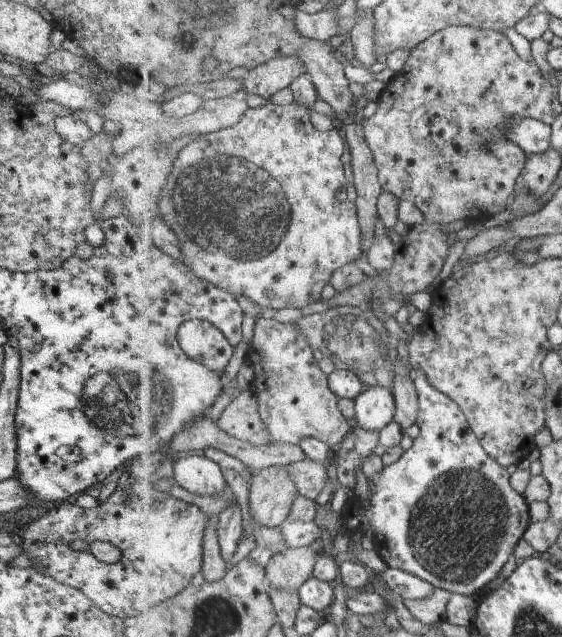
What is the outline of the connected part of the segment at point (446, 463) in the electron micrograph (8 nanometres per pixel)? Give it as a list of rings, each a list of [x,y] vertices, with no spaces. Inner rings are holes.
[[[417,369],[413,374],[413,381],[415,381],[416,390],[418,391],[420,412],[416,423],[420,428],[419,435],[414,439],[414,444],[401,456],[401,459],[390,466],[384,466],[382,470],[373,476],[375,482],[371,485],[370,506],[364,511],[365,529],[367,525],[370,526],[373,537],[379,543],[378,555],[391,568],[399,568],[406,572],[412,573],[421,579],[432,583],[435,588],[443,588],[462,595],[473,595],[479,589],[483,589],[486,585],[491,584],[497,579],[503,565],[509,561],[513,555],[519,539],[524,537],[524,533],[528,530],[532,517],[530,516],[529,503],[526,497],[519,493],[512,484],[509,471],[503,467],[495,458],[485,451],[481,445],[480,439],[475,435],[472,427],[469,425],[465,412],[442,391],[433,387],[427,379],[425,372]]]

